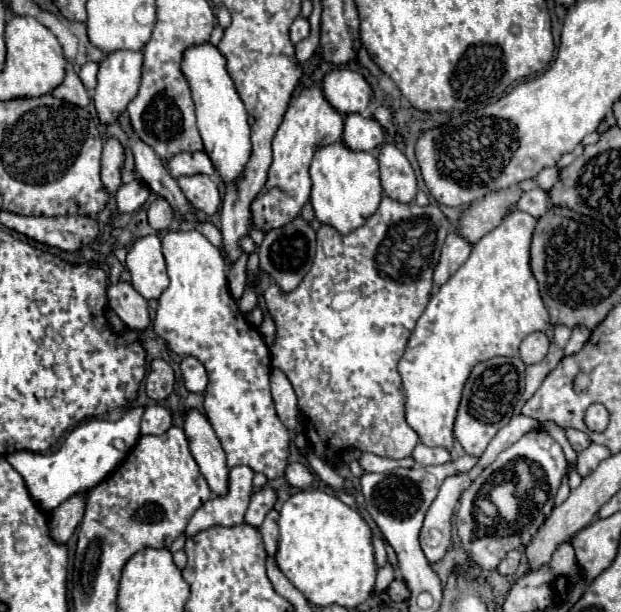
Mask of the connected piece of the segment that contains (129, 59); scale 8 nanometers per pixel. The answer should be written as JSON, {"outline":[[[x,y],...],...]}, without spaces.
{"outline":[[[116,51],[100,63],[94,105],[102,125],[112,125],[116,115],[126,113],[140,85],[140,69],[142,51]]]}

